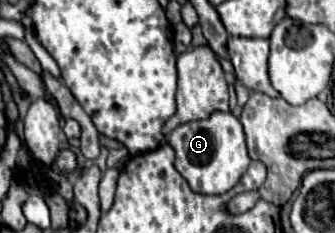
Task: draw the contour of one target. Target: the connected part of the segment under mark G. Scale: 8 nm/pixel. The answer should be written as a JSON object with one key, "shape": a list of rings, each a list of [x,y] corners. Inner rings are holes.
{"shape":[[[213,112],[205,120],[181,124],[169,136],[175,150],[175,168],[197,194],[223,194],[231,190],[251,164],[243,126],[231,112]]]}

